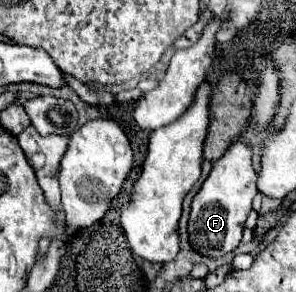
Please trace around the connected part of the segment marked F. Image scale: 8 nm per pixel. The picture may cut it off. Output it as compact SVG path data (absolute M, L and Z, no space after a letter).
M246 133L232 143L232 147L214 163L210 175L206 177L206 181L202 183L200 191L194 195L192 199L192 207L190 207L190 219L188 219L188 241L190 247L204 255L204 257L224 257L226 253L234 251L242 239L242 231L244 231L244 223L248 213L252 211L252 199L256 197L256 171L252 171L252 163L250 163L250 145L246 143Z

